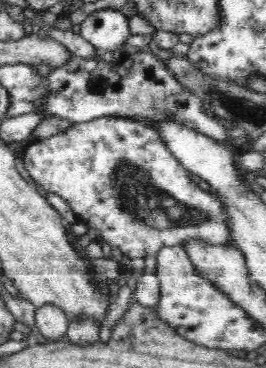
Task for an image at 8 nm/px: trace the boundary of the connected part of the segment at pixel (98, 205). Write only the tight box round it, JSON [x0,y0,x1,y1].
[22,116,232,259]

